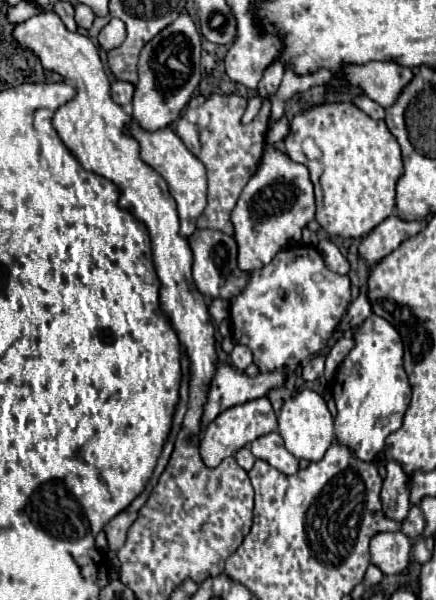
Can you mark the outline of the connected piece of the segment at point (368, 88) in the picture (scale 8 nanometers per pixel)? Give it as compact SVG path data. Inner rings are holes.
M369 62L363 66L345 64L341 72L349 86L361 88L367 98L383 108L393 104L401 88L413 78L413 70L397 62Z

